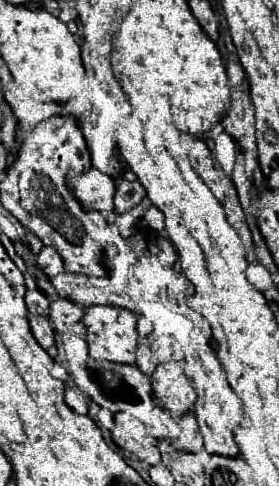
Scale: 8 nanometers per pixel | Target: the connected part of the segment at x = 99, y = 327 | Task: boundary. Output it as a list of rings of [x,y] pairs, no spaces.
[[[96,305],[88,307],[84,315],[84,323],[88,327],[88,349],[94,359],[104,359],[112,363],[136,363],[136,347],[138,347],[138,331],[136,331],[136,315],[122,307],[106,307]]]

